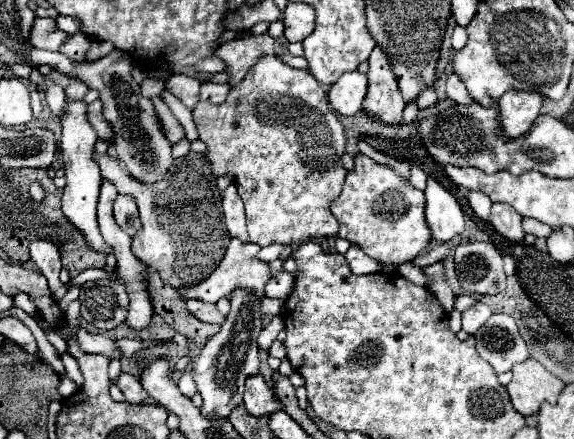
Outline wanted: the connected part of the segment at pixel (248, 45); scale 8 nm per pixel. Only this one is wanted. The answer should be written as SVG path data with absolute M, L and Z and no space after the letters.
M269 33L249 35L243 39L223 43L217 49L217 57L227 63L227 73L231 75L231 85L237 85L263 55L275 53L273 47L275 47L275 39Z

